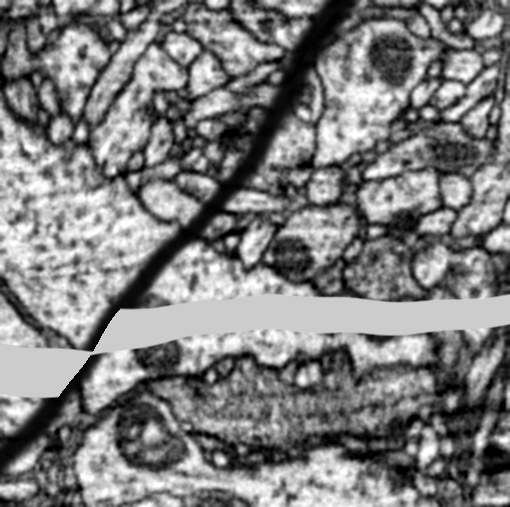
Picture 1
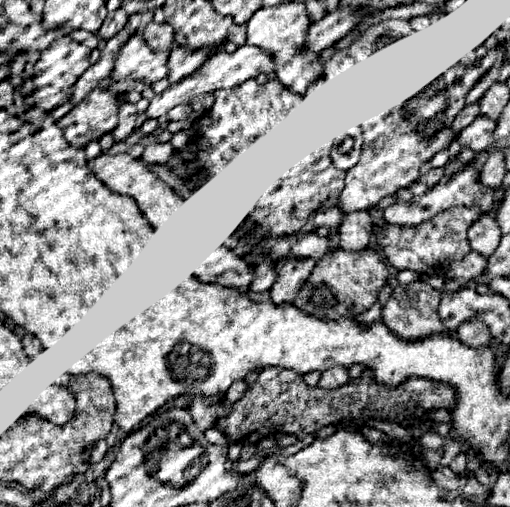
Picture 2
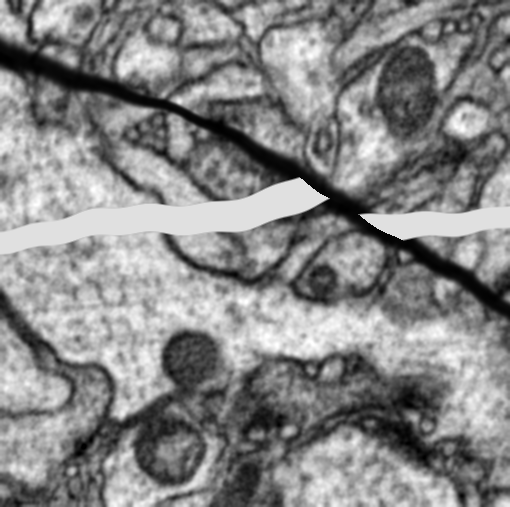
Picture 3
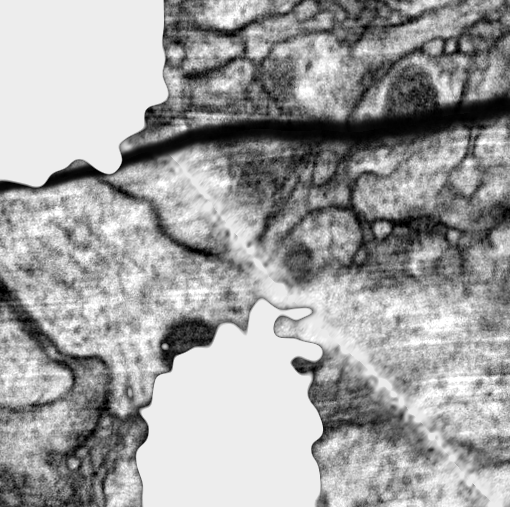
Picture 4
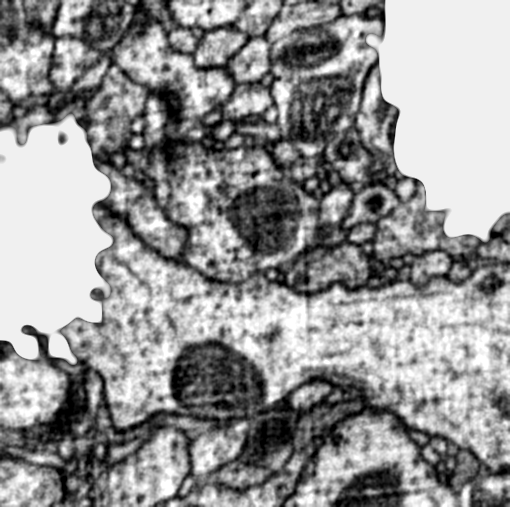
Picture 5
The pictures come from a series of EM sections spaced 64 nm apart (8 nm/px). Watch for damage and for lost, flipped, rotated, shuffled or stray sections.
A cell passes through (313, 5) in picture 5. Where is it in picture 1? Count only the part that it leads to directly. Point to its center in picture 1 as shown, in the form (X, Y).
(272, 29)

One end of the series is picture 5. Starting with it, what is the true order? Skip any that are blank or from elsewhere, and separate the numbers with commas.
5, 4, 3, 2, 1

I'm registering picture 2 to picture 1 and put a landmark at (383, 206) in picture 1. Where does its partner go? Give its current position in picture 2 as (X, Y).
(410, 250)

